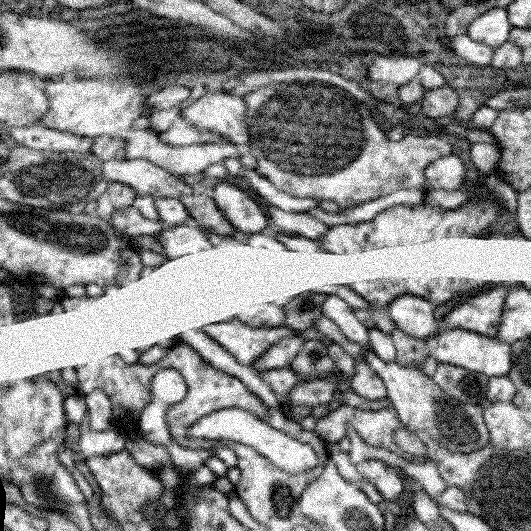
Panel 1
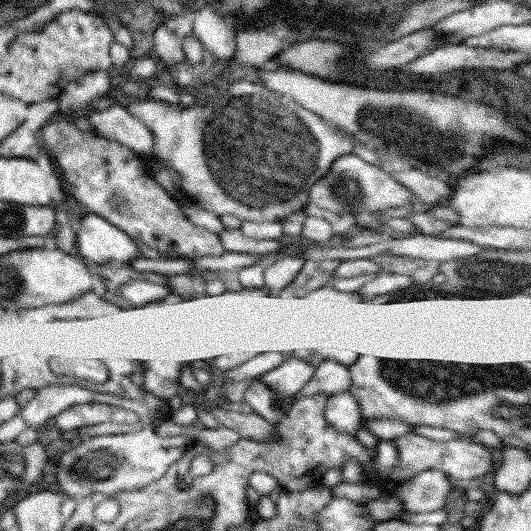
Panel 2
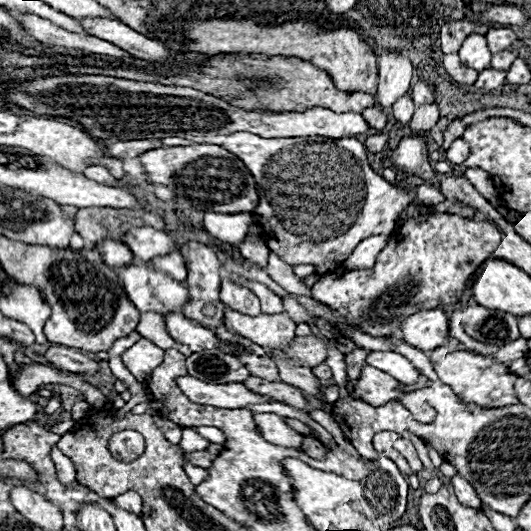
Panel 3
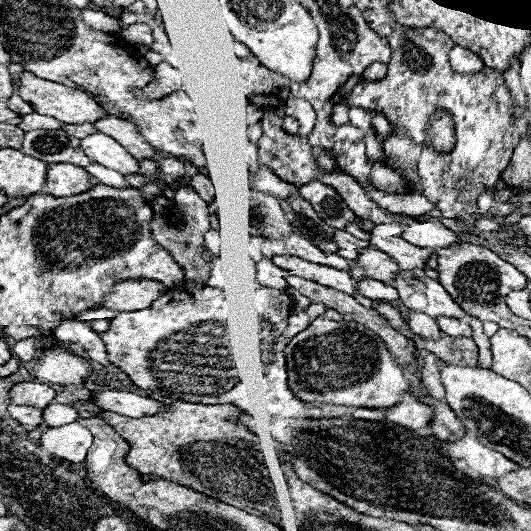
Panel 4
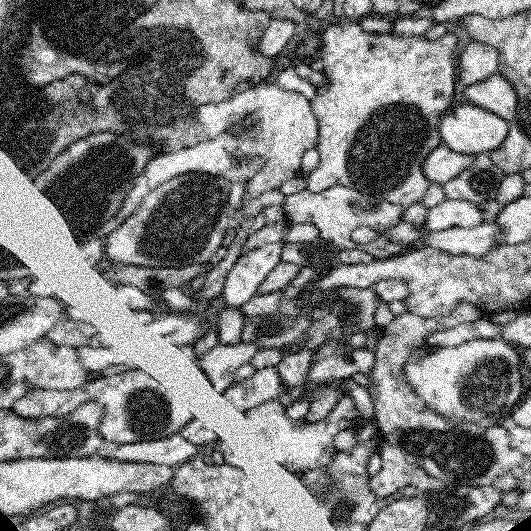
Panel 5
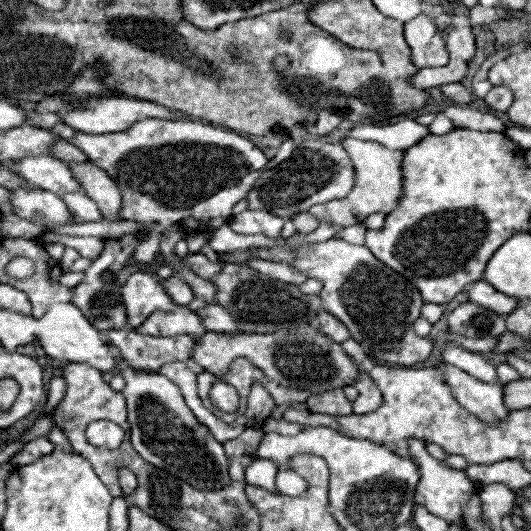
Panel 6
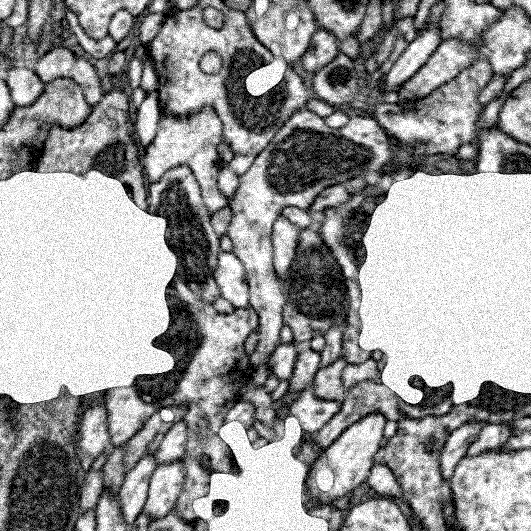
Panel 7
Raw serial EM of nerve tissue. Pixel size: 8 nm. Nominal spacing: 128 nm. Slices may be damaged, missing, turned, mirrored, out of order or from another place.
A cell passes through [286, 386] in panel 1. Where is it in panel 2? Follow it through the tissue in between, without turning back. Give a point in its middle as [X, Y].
[239, 408]

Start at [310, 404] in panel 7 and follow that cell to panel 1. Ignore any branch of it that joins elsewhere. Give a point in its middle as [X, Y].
[246, 342]

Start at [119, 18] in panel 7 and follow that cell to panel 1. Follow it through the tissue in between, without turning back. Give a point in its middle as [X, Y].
[484, 118]

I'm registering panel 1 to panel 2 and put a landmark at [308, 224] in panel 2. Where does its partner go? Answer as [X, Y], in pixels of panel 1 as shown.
[229, 168]

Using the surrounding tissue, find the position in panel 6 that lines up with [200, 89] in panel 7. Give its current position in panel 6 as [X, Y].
[443, 186]

